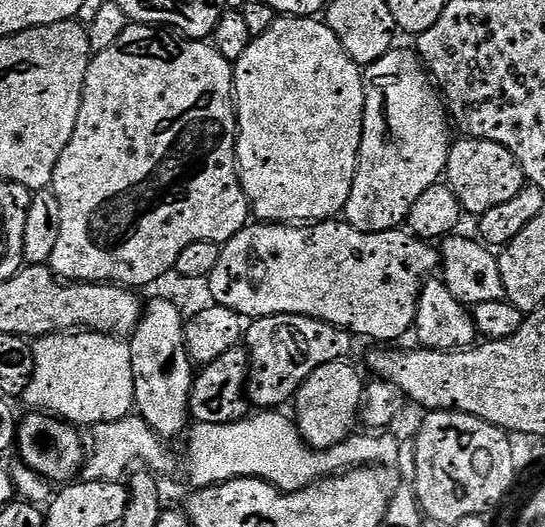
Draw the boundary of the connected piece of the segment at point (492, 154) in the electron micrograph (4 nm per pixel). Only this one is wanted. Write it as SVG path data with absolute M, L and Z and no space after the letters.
M465 137L458 145L456 142L450 148L449 162L445 168L444 176L447 178L449 188L461 200L464 212L466 214L474 213L474 215L491 211L491 207L499 207L499 203L507 203L507 199L515 199L515 195L519 195L519 191L524 189L527 184L521 164L517 162L517 156L510 149L494 141L484 141L478 137Z

